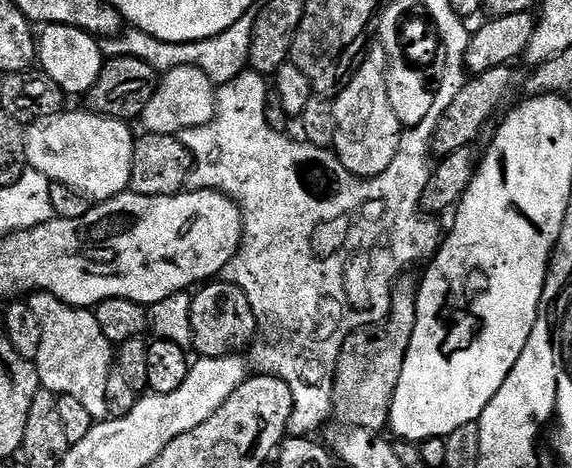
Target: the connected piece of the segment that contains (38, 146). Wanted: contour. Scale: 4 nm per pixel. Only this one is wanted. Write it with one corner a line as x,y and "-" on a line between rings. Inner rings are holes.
66,109
50,119
28,124
25,161
32,170
62,183
94,204
105,203
129,191
135,134
124,119
108,119
88,109

